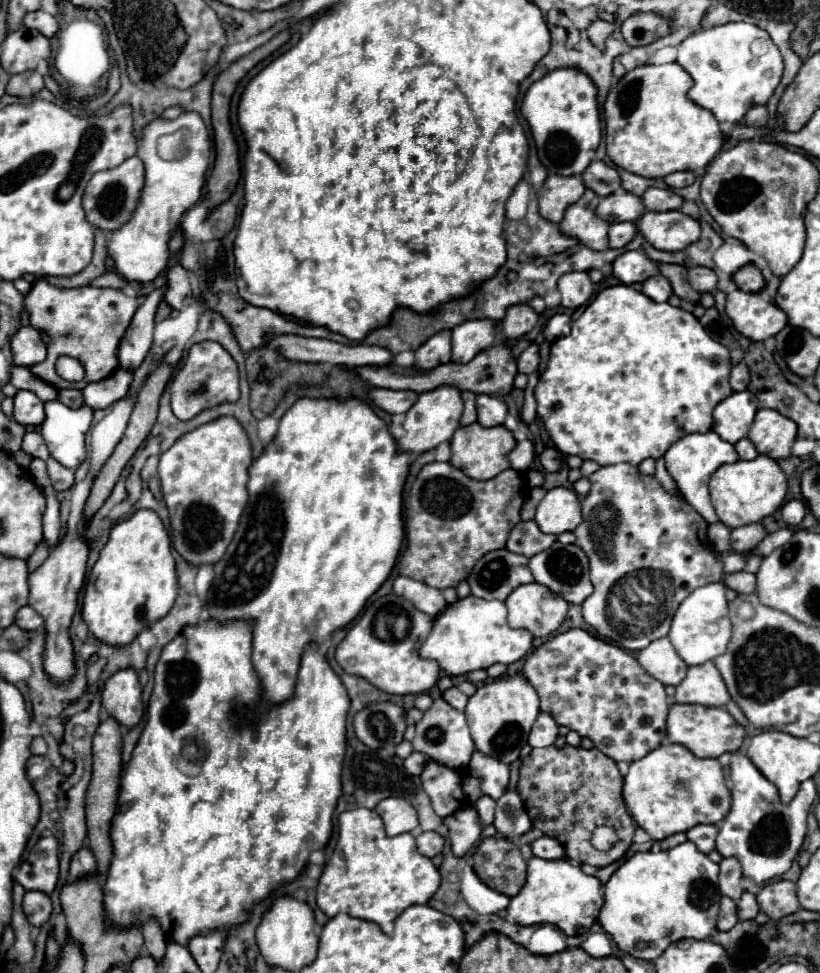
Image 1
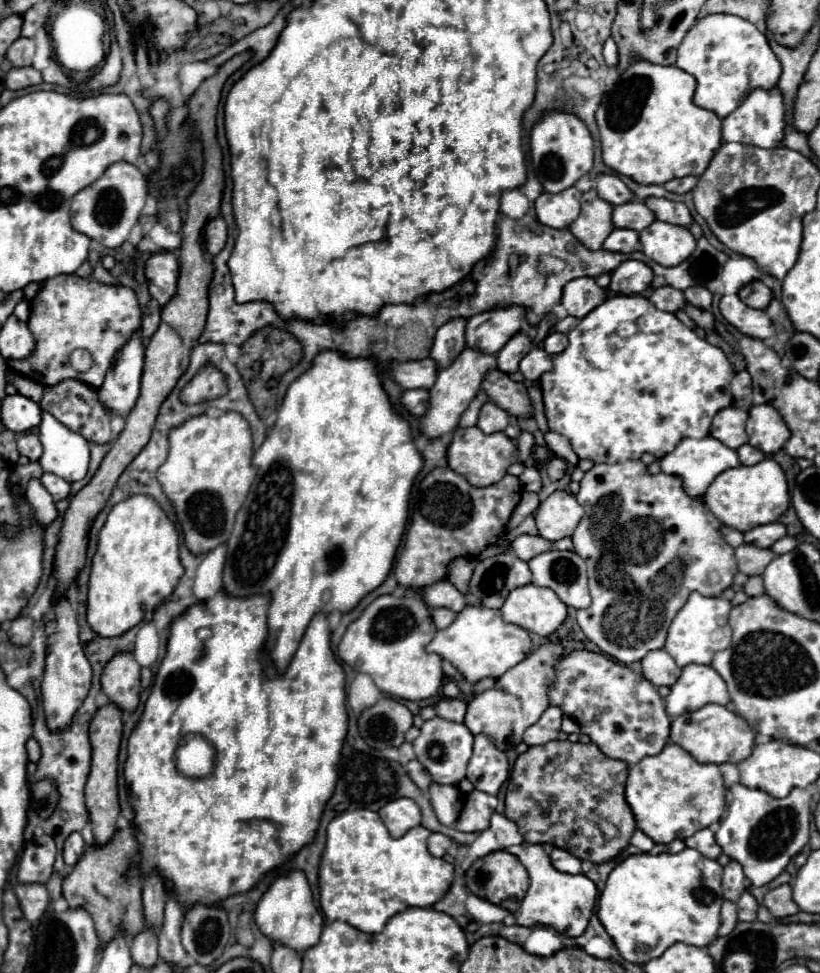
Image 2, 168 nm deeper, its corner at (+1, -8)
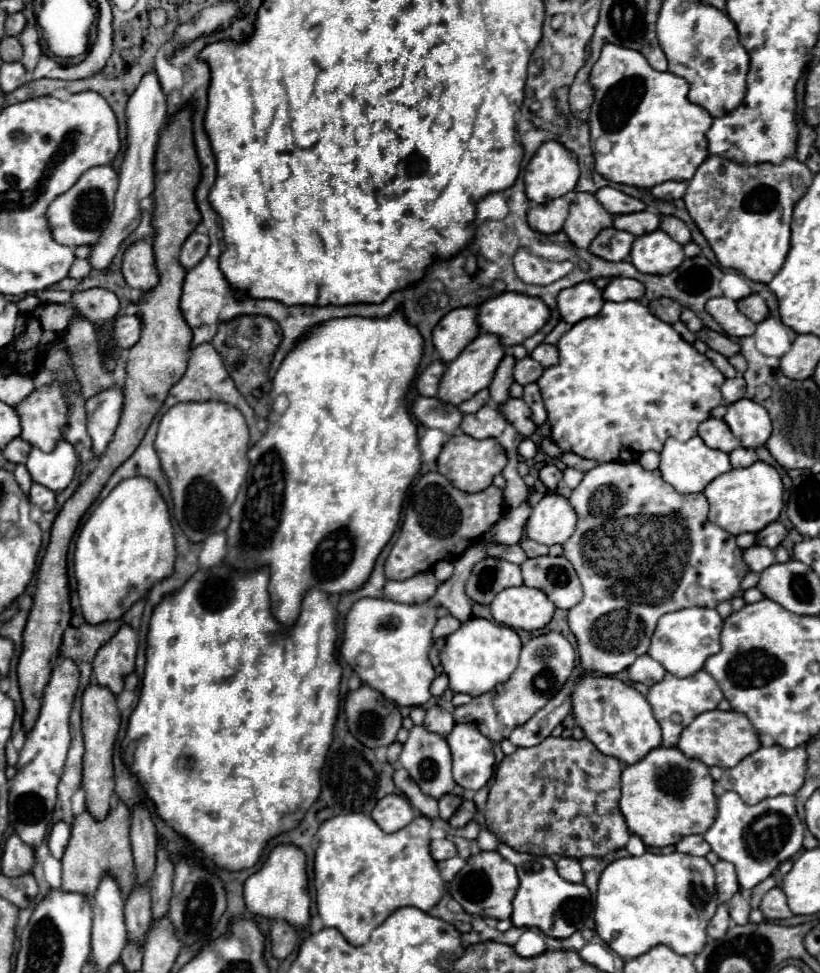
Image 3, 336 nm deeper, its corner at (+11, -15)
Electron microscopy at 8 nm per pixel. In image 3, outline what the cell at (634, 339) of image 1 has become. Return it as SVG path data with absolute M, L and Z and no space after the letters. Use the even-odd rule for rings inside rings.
M635 300L605 302L597 316L585 318L565 332L557 348L559 362L545 368L543 376L537 380L551 426L551 438L563 452L579 454L597 464L617 462L621 450L631 450L635 454L647 450L661 452L665 440L671 436L685 442L697 436L699 424L723 402L719 388L725 376L705 354L699 354L685 342L671 324L657 320L645 304Z

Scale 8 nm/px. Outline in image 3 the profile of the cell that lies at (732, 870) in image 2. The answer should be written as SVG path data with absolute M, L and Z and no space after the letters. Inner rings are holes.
M719 860L715 864L715 876L717 876L717 900L729 902L735 892L739 892L739 882L735 874L735 866L731 862Z

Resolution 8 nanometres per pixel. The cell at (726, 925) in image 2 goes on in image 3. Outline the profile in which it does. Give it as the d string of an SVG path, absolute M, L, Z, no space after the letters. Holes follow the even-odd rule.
M719 904L715 916L711 918L711 922L709 922L709 926L707 926L707 934L709 934L711 938L717 938L717 940L719 940L719 938L725 936L725 932L729 930L729 922L731 922L731 918L729 918L727 906L725 906L725 904Z

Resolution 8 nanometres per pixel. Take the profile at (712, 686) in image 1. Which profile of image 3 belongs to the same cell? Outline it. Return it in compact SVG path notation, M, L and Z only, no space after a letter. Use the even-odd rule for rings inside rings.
M699 670L697 674L687 676L687 678L677 678L673 674L667 674L661 682L657 682L649 688L649 696L647 696L647 702L653 708L655 720L659 722L659 726L663 730L663 746L675 746L681 730L687 724L691 724L691 720L695 716L699 716L707 710L715 710L721 700L723 700L721 688L705 670Z

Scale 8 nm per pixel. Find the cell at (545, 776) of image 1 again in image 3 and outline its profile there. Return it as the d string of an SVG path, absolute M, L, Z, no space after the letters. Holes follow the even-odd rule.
M545 738L533 748L517 748L495 772L485 808L487 828L517 852L569 858L603 858L629 840L619 810L623 764L601 754L587 738Z

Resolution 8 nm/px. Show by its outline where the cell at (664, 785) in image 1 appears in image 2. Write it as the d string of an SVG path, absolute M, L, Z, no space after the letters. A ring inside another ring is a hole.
M667 743L659 755L645 757L629 767L625 797L637 819L637 827L655 843L687 839L695 831L719 821L725 811L725 785L719 767L695 761L675 743Z

